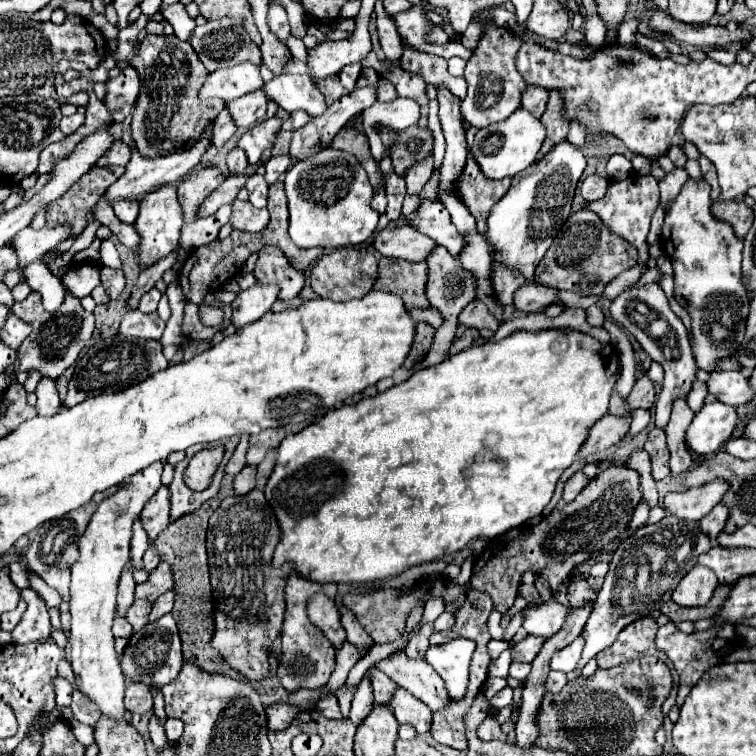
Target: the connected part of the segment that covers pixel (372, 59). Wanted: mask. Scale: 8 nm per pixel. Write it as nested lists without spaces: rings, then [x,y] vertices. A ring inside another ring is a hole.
[[[370,52],[366,58],[364,58],[364,64],[362,66],[368,66],[368,68],[374,68],[378,70],[380,75],[388,75],[392,79],[398,96],[404,96],[404,98],[412,98],[420,104],[422,108],[422,116],[420,116],[420,122],[418,126],[420,128],[428,128],[428,94],[426,94],[426,80],[416,74],[416,72],[409,72],[402,70],[399,66],[385,67],[379,58],[376,58],[374,52]]]

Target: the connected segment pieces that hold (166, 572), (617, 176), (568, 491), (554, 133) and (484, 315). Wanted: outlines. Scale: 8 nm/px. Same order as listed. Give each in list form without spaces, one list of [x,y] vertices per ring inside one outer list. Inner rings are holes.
[[[158,564],[158,568],[154,568],[148,576],[146,582],[140,582],[136,584],[136,590],[134,590],[134,596],[136,598],[144,598],[148,602],[154,602],[156,596],[164,594],[172,590],[172,570],[168,564]]]
[[[614,154],[606,164],[606,172],[610,180],[626,180],[632,174],[632,164],[622,154]]]
[[[576,472],[576,474],[564,484],[564,494],[562,494],[562,498],[564,498],[566,502],[572,502],[572,500],[576,498],[576,494],[586,486],[586,482],[588,482],[588,478],[586,478],[582,472]]]
[[[550,94],[550,100],[548,100],[548,108],[546,112],[542,114],[540,122],[544,124],[546,128],[546,140],[544,140],[544,146],[542,146],[542,152],[540,154],[546,154],[552,146],[556,146],[560,140],[566,140],[566,134],[568,134],[568,124],[560,118],[562,116],[562,104],[560,104],[560,98],[558,94]]]
[[[474,300],[470,302],[462,314],[460,314],[460,324],[468,326],[468,328],[490,328],[492,332],[498,330],[498,322],[494,320],[494,316],[488,312],[488,308],[480,302],[480,300]]]

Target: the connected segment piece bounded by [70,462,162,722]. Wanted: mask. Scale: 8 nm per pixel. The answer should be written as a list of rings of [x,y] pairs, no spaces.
[[[162,462],[150,464],[142,472],[134,474],[130,482],[120,488],[114,496],[100,502],[86,532],[78,540],[80,558],[72,564],[72,586],[70,586],[70,666],[74,672],[74,688],[82,692],[92,704],[98,706],[102,716],[110,720],[126,722],[124,692],[126,680],[120,670],[118,654],[114,652],[112,618],[116,610],[116,588],[120,572],[130,558],[132,522],[142,512],[144,504],[162,486]]]

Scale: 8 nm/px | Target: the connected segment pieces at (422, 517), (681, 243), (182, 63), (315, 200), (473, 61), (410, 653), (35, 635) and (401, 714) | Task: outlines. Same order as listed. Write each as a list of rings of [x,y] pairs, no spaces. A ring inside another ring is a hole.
[[[518,330],[518,332],[512,332],[508,338],[496,342],[496,344],[484,344],[484,346],[476,346],[476,348],[466,348],[450,358],[446,358],[444,362],[436,364],[436,366],[430,366],[430,368],[424,368],[424,370],[418,370],[412,378],[408,378],[406,382],[398,384],[398,386],[392,386],[388,388],[386,392],[378,392],[376,396],[372,398],[362,398],[360,402],[356,404],[344,404],[340,408],[334,408],[330,412],[326,412],[326,416],[314,424],[310,424],[308,428],[300,430],[298,434],[290,434],[286,436],[280,446],[278,446],[278,458],[276,458],[276,466],[268,478],[268,484],[264,488],[264,496],[268,498],[268,504],[280,524],[280,542],[274,550],[274,558],[272,558],[272,568],[282,568],[284,564],[292,564],[296,572],[300,572],[300,576],[308,578],[308,580],[316,580],[318,584],[328,584],[328,582],[336,582],[336,584],[362,584],[362,582],[374,582],[374,580],[386,580],[386,578],[392,578],[392,576],[398,576],[402,574],[406,568],[412,568],[412,566],[418,566],[418,564],[424,564],[424,562],[432,562],[432,560],[438,560],[446,554],[452,554],[452,552],[458,552],[462,550],[470,540],[476,540],[476,538],[496,538],[512,528],[518,528],[520,524],[524,524],[526,520],[530,520],[532,516],[538,516],[542,514],[542,510],[548,506],[552,494],[554,494],[554,488],[556,488],[556,482],[560,478],[560,474],[574,462],[574,456],[576,452],[580,450],[580,446],[584,444],[586,436],[588,436],[588,428],[600,420],[606,412],[608,412],[608,400],[610,400],[610,394],[612,394],[612,388],[618,380],[618,356],[608,350],[606,346],[606,356],[604,356],[604,348],[598,340],[594,340],[592,336],[588,334],[582,334],[582,332],[576,332],[576,330],[536,330],[536,332],[524,332],[524,330]]]
[[[688,178],[682,186],[680,194],[668,204],[660,244],[666,252],[666,256],[672,260],[674,266],[674,298],[686,306],[692,318],[692,340],[694,340],[694,356],[696,364],[712,372],[714,362],[718,358],[726,358],[734,350],[734,340],[730,342],[714,342],[710,338],[710,324],[722,320],[722,316],[734,316],[730,318],[728,326],[734,330],[734,326],[744,326],[746,312],[748,312],[748,300],[750,294],[742,286],[742,240],[734,236],[732,228],[720,220],[716,220],[710,214],[710,188],[704,178],[694,180]]]
[[[148,34],[140,42],[138,54],[132,56],[130,66],[134,66],[142,78],[140,98],[132,112],[132,138],[138,152],[146,158],[188,150],[190,144],[200,136],[206,122],[218,116],[224,108],[222,100],[198,98],[198,92],[208,78],[208,70],[204,64],[200,64],[196,50],[186,40],[176,36],[164,38],[158,34]]]
[[[322,150],[314,160],[298,162],[286,172],[290,208],[288,236],[298,248],[352,248],[364,244],[378,226],[380,214],[370,208],[372,186],[360,162],[340,150]]]
[[[482,22],[482,32],[484,36],[478,48],[474,50],[472,58],[468,60],[468,66],[464,72],[464,78],[468,82],[468,94],[462,102],[464,120],[476,128],[486,128],[494,122],[506,120],[514,110],[518,110],[520,96],[526,86],[524,78],[514,66],[514,58],[522,42],[508,28],[498,28],[484,22]]]
[[[426,624],[426,626],[420,630],[420,634],[418,634],[414,640],[408,642],[408,646],[404,648],[404,654],[406,654],[408,658],[424,658],[424,652],[426,652],[428,646],[430,646],[428,638],[430,638],[432,632],[434,632],[434,630],[432,630],[432,624]]]
[[[22,588],[20,596],[28,604],[28,610],[22,616],[22,622],[10,632],[14,644],[28,644],[28,642],[44,642],[50,638],[52,624],[48,616],[48,608],[40,594],[32,588]]]
[[[404,688],[396,690],[390,708],[398,724],[412,724],[418,730],[418,734],[430,734],[432,710],[418,698],[414,698],[410,692],[406,692]]]

